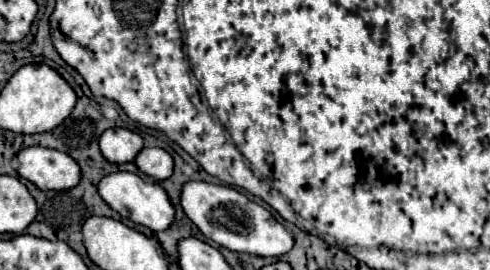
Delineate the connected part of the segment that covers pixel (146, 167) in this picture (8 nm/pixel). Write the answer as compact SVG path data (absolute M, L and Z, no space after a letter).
M143 147L143 151L139 151L139 155L135 157L135 165L139 167L141 173L145 173L157 181L169 179L173 173L171 155L157 147Z

